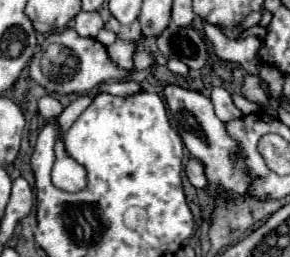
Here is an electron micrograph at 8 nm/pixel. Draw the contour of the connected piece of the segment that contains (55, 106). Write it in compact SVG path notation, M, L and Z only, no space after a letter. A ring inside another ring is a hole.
M45 95L37 101L37 109L39 113L49 121L49 119L55 119L63 113L63 105L53 97L53 95Z

